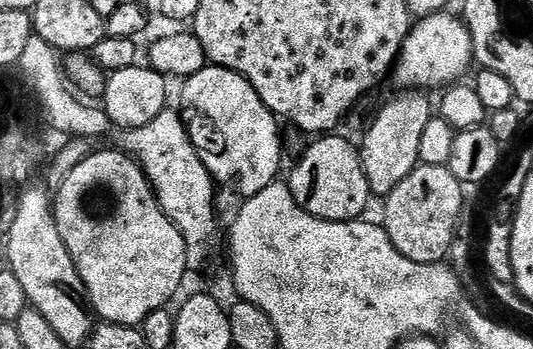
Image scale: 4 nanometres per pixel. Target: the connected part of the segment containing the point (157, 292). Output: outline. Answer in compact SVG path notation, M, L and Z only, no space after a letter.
M122 150L92 152L83 155L57 185L58 196L56 192L52 200L56 226L84 282L93 315L107 324L138 328L153 311L170 304L182 279L188 276L185 239L176 224L165 216L145 170L133 156Z

